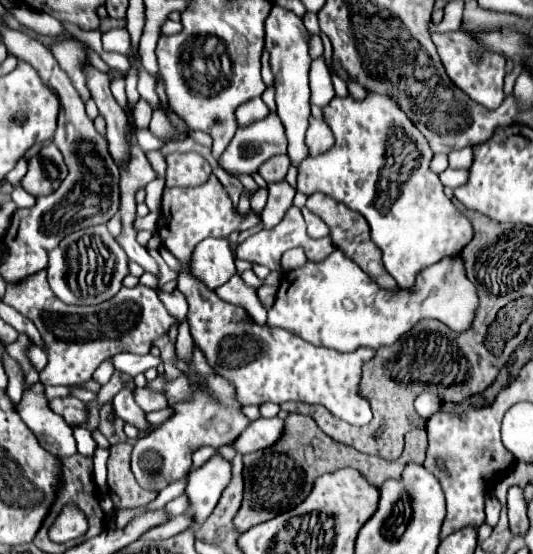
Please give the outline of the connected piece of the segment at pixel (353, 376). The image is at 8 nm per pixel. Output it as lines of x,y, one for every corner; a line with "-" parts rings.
187,272
179,276
177,288
189,302
187,318
195,344
203,348
213,370
235,384
237,398
243,406
259,406
263,402
283,404
287,400
299,400
305,404
321,404
333,416
353,426
365,426
371,422
371,406
363,396
359,396
359,380
361,366
371,360
371,356
375,356
373,348
335,352
307,344
287,330
255,324
243,308
221,300
213,290
197,282

